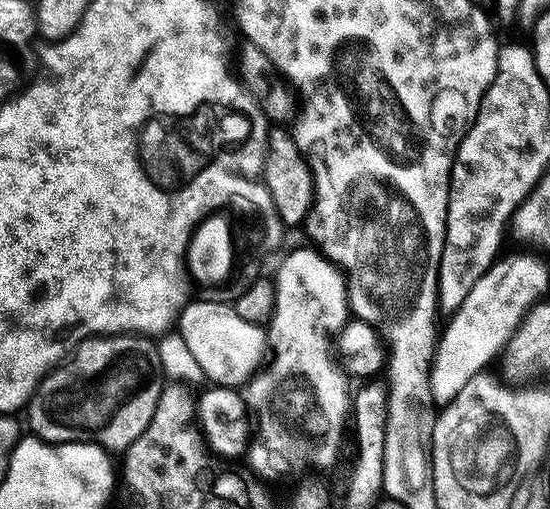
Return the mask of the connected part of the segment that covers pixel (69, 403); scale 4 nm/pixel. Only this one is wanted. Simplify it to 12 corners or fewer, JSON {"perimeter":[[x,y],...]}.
{"perimeter":[[148,337],[86,338],[27,407],[43,442],[123,452],[163,382]]}

